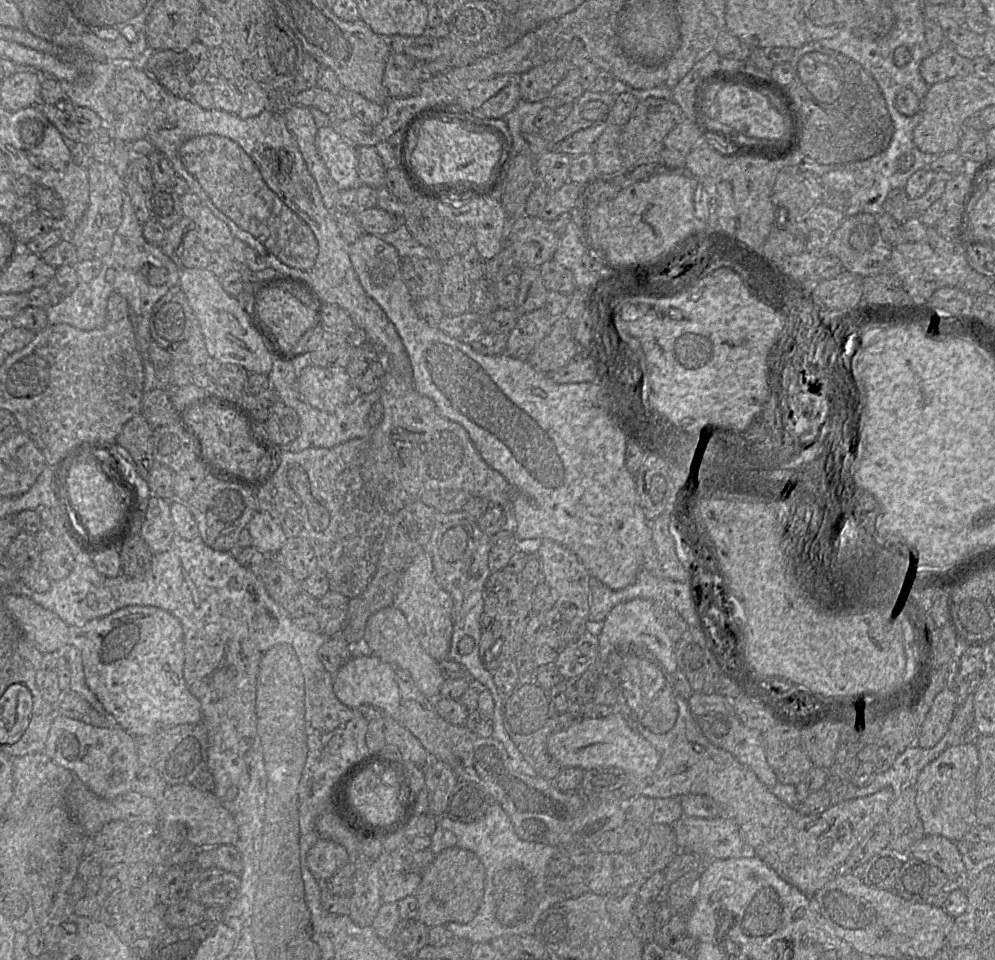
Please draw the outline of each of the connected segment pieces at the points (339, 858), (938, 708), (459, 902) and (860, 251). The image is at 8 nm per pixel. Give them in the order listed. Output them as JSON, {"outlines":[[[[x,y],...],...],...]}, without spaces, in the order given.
{"outlines":[[[[320,838],[307,854],[308,867],[319,882],[325,882],[349,862],[345,847]]],[[[945,687],[933,700],[920,727],[915,742],[921,748],[932,748],[947,732],[957,709],[957,698],[950,687]]],[[[459,846],[444,849],[422,873],[421,882],[414,893],[418,901],[417,919],[429,928],[449,923],[469,923],[482,902],[484,882],[485,868],[473,852]]],[[[860,213],[845,217],[840,227],[833,233],[823,253],[837,257],[843,264],[844,271],[849,271],[863,278],[889,271],[892,248],[893,246],[885,242],[881,237],[877,216]]]]}

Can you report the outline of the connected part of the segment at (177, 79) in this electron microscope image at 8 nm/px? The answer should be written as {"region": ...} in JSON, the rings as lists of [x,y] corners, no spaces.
{"region":[[[150,51],[144,57],[144,70],[171,94],[190,98],[192,82],[187,73],[184,52]]]}

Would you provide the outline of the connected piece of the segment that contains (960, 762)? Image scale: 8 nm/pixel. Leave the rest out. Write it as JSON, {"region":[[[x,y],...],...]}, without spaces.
{"region":[[[974,743],[946,748],[920,772],[916,782],[916,807],[925,835],[941,835],[951,841],[963,839],[976,822],[976,776],[979,752]]]}

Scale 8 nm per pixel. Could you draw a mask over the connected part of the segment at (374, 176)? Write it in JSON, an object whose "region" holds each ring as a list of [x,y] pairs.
{"region":[[[375,146],[356,147],[359,184],[380,189],[385,186],[386,167]]]}

